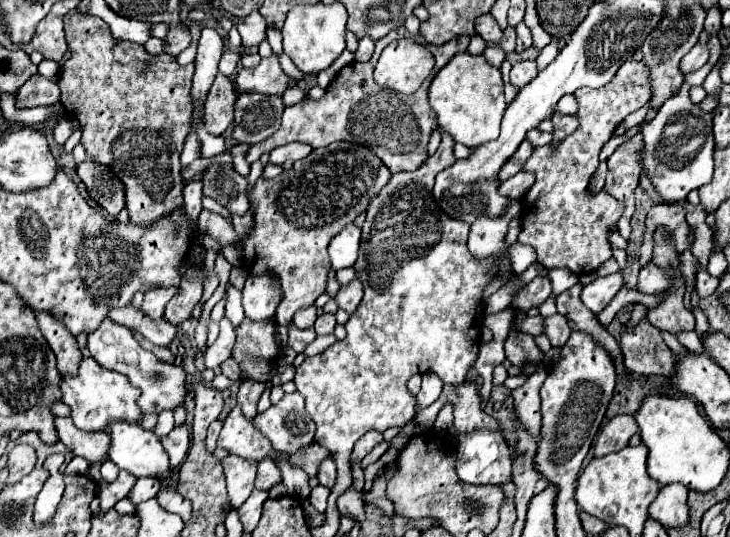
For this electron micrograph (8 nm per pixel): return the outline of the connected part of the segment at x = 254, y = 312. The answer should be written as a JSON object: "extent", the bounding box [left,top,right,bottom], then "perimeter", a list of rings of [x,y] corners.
{"extent":[242,275,282,321],"perimeter":[[[270,275],[262,277],[248,277],[246,285],[242,289],[242,305],[246,311],[246,317],[252,321],[264,321],[270,319],[282,299],[282,289],[278,279]]]}

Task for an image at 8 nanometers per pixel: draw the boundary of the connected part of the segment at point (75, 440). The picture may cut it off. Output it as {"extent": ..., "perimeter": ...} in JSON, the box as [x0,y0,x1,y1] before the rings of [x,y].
{"extent":[54,417,110,463],"perimeter":[[[56,417],[54,427],[58,433],[58,439],[74,453],[90,463],[100,461],[108,455],[110,437],[104,431],[78,431],[70,417]]]}

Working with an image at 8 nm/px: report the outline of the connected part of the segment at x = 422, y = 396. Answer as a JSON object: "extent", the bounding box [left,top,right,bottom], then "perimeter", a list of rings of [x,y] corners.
{"extent":[416,373,444,409],"perimeter":[[[424,373],[424,375],[422,375],[422,389],[420,389],[418,397],[416,397],[416,399],[418,399],[418,407],[424,409],[424,407],[432,405],[432,403],[440,397],[442,387],[444,387],[444,383],[440,381],[438,375],[434,375],[434,373]]]}

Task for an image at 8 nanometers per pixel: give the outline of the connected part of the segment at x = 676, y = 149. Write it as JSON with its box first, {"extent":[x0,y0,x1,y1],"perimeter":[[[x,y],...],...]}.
{"extent":[642,85,714,203],"perimeter":[[[682,85],[676,97],[670,97],[658,111],[656,119],[642,125],[644,135],[644,171],[658,191],[662,203],[682,203],[688,193],[710,183],[714,171],[714,135],[712,115],[704,113],[688,97],[690,87]]]}

